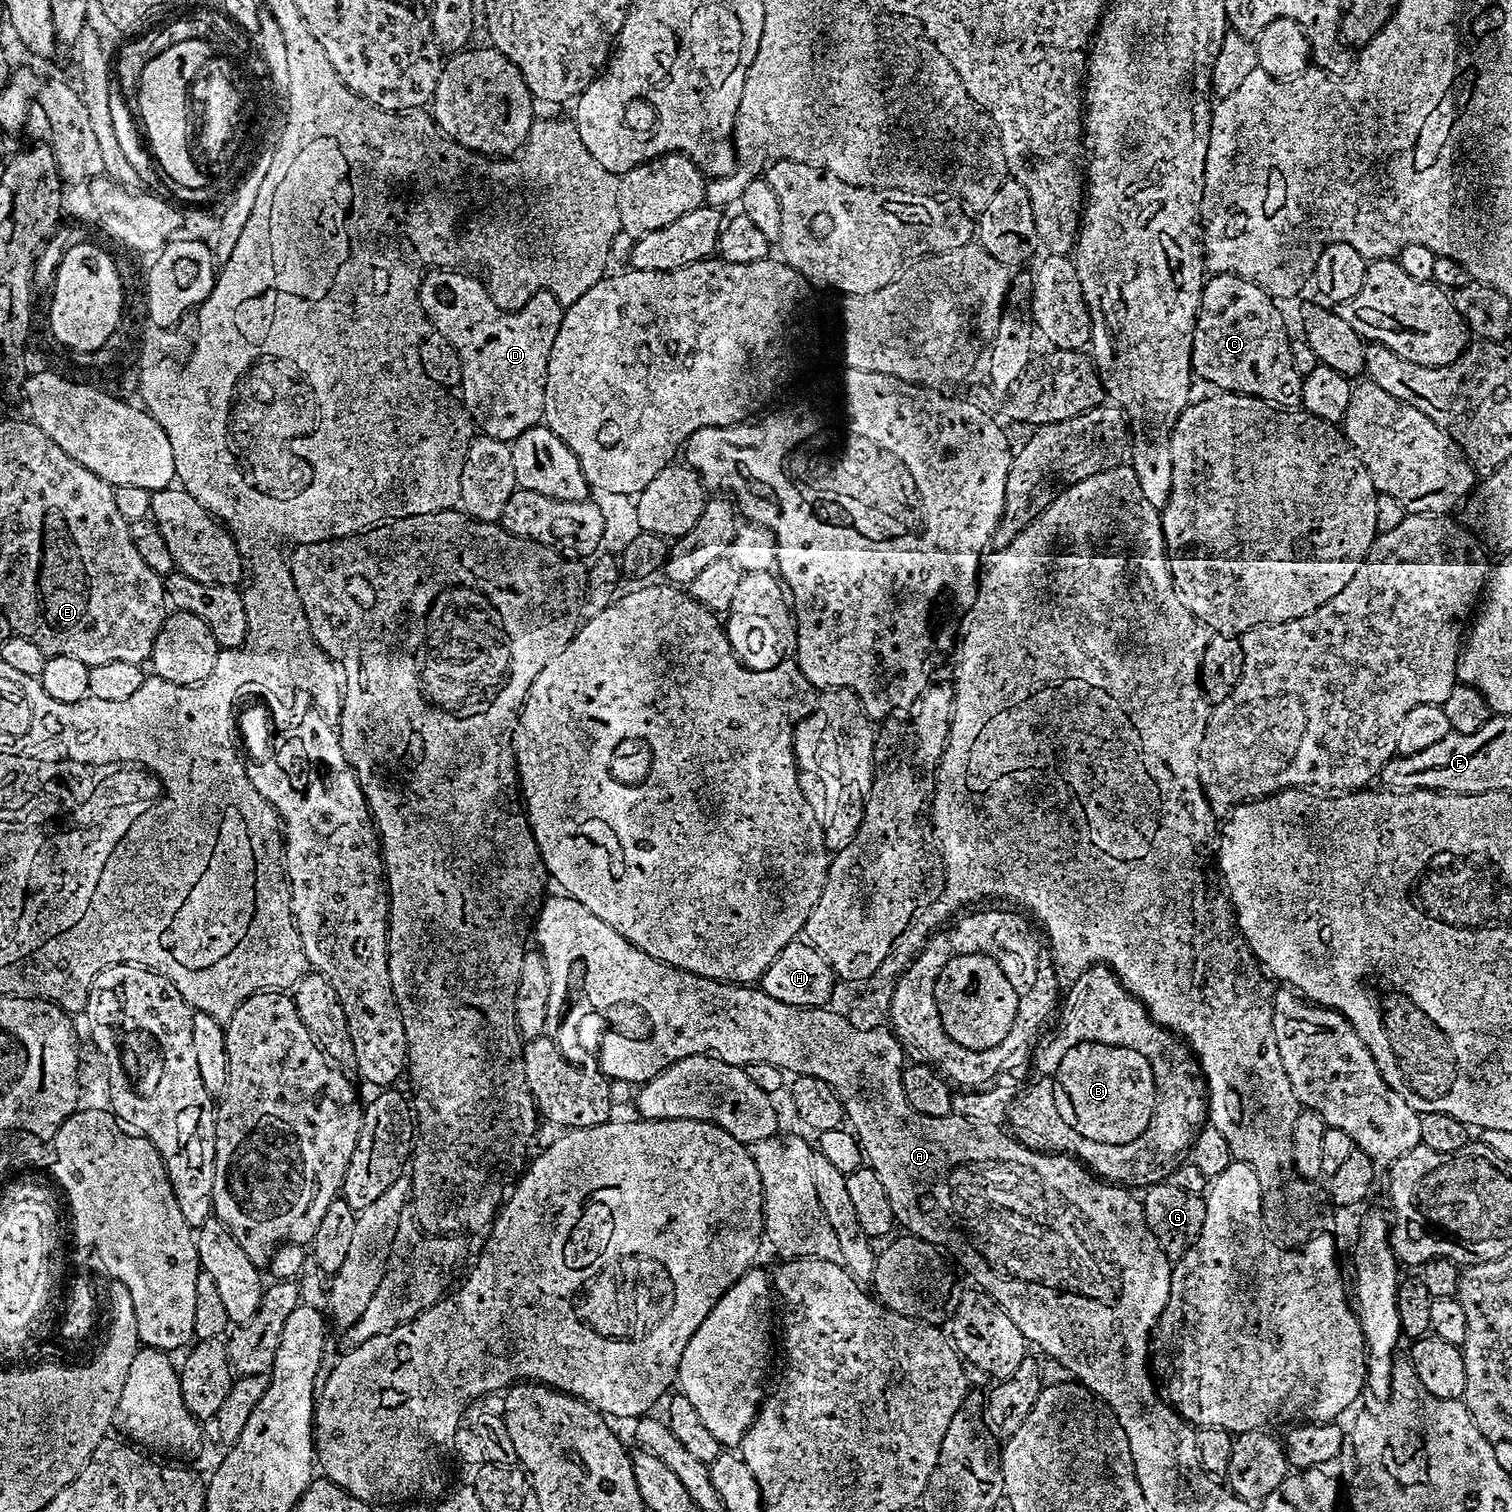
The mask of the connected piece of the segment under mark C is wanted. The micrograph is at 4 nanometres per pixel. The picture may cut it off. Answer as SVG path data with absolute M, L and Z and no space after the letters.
M1218 272L1205 279L1204 287L1200 290L1200 312L1196 315L1196 325L1192 331L1192 371L1208 384L1213 384L1213 389L1221 392L1236 392L1240 396L1256 396L1266 400L1273 406L1284 410L1296 410L1302 405L1302 382L1304 376L1296 369L1296 360L1292 357L1292 344L1288 341L1288 328L1284 325L1284 316L1276 309L1277 301L1268 295L1266 290L1254 286L1254 282L1246 282L1246 278L1238 278L1234 274Z

